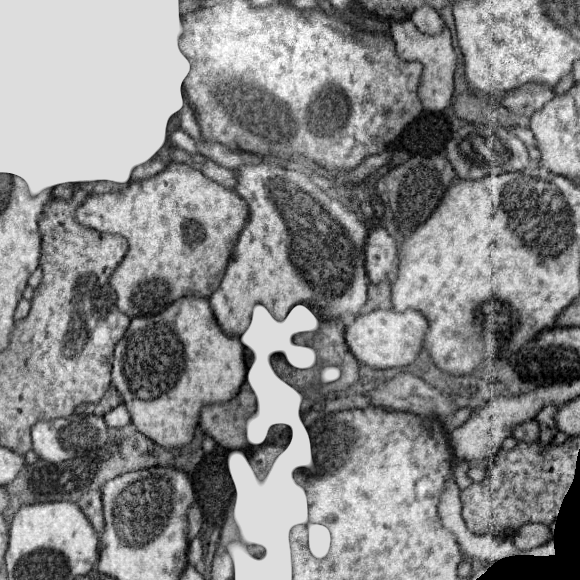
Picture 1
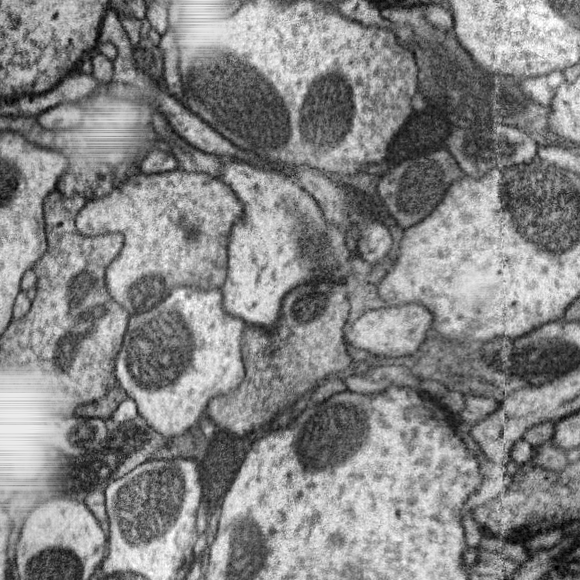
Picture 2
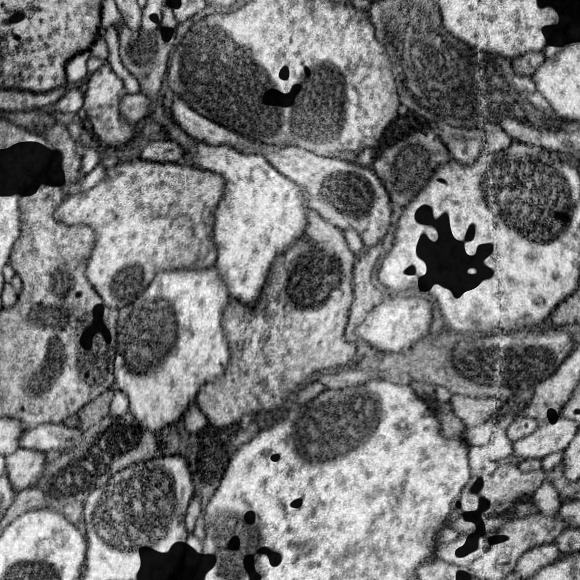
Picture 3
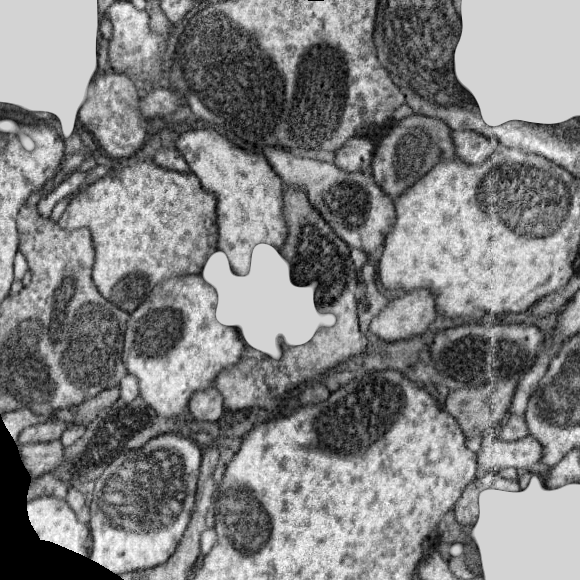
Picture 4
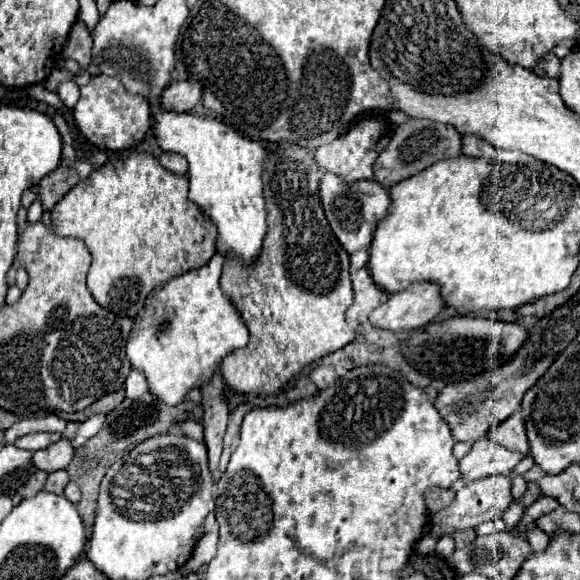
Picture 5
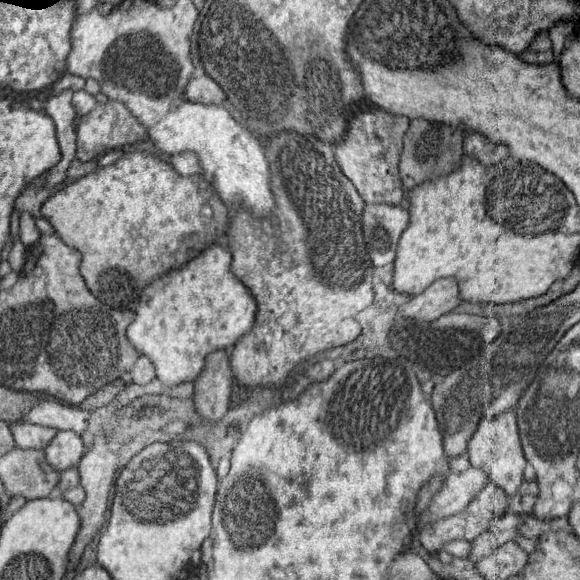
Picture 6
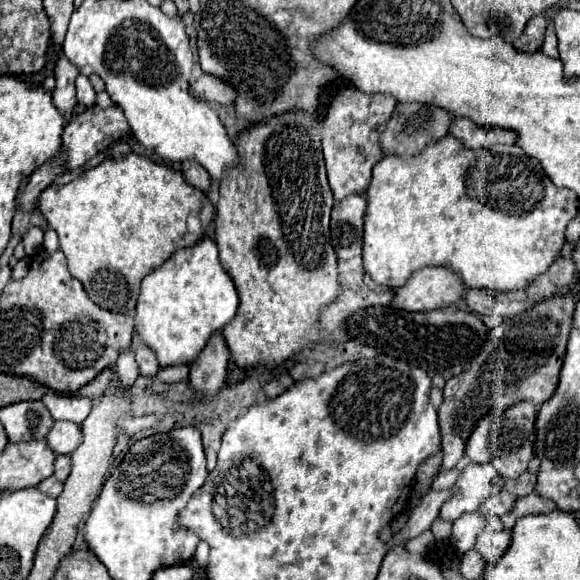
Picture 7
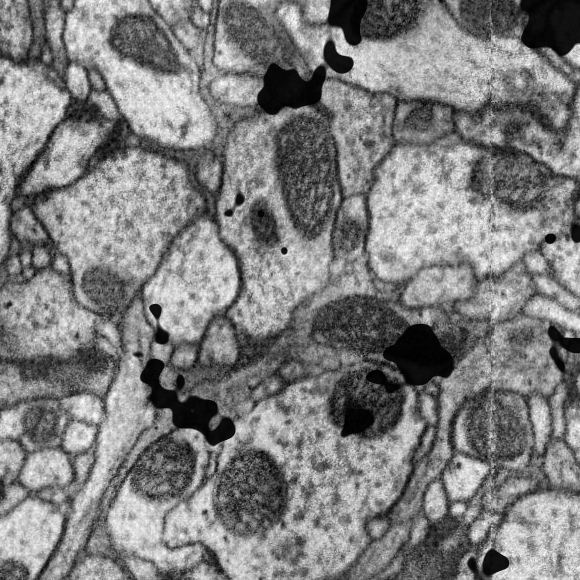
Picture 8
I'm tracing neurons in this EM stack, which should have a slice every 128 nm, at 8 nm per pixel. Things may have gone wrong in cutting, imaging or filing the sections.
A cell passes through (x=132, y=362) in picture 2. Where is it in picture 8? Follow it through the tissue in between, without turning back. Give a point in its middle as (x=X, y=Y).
(x=200, y=278)

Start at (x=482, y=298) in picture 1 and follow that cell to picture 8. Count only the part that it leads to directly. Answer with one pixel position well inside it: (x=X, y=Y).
(x=448, y=203)

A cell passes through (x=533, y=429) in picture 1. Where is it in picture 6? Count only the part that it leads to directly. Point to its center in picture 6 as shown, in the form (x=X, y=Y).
(x=497, y=448)

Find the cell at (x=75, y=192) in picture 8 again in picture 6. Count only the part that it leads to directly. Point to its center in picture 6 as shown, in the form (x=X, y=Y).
(x=132, y=218)

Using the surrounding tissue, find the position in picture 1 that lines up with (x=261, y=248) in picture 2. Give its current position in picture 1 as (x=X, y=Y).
(x=261, y=249)

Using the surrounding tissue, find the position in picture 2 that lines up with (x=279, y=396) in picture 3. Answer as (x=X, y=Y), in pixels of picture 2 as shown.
(x=289, y=394)

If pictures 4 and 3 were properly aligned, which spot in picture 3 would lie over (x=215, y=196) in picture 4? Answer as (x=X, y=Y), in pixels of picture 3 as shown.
(x=212, y=183)

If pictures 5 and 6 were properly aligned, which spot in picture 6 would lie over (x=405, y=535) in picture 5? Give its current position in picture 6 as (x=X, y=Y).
(x=406, y=551)

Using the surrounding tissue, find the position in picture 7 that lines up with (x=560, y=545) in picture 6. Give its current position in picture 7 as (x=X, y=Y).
(x=554, y=537)

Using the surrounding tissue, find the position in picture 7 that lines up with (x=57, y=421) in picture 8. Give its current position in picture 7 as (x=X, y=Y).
(x=52, y=417)

